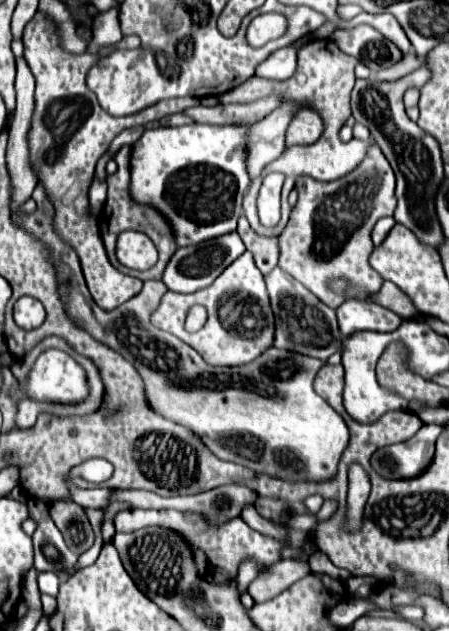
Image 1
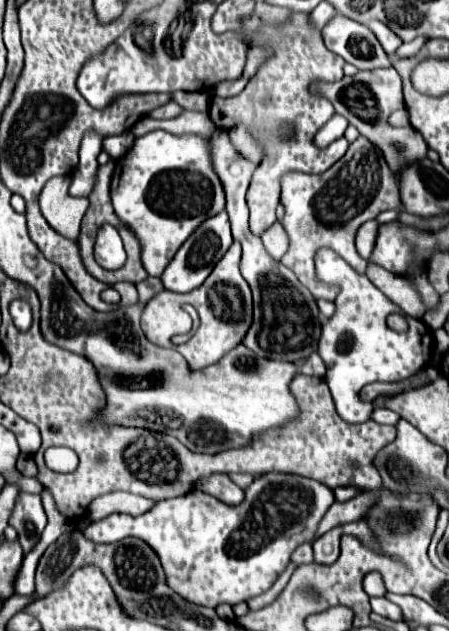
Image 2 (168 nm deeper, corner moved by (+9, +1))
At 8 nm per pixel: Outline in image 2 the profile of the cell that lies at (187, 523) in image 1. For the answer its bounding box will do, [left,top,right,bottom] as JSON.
[80,473,334,609]

